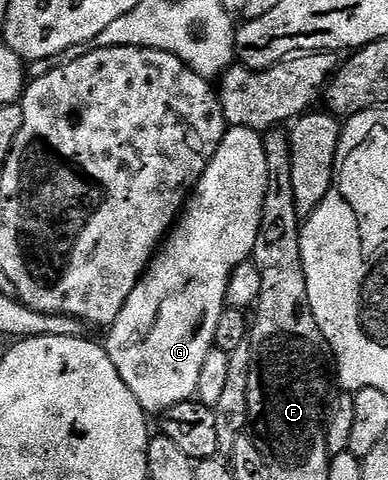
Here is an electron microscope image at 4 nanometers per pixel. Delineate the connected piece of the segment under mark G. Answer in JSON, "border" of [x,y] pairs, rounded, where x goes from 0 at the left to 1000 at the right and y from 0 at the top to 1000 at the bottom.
{"border":[[[595,265],[577,279],[546,338],[500,390],[451,469],[387,546],[356,594],[330,613],[320,646],[281,677],[284,702],[268,708],[273,735],[289,746],[320,804],[340,813],[351,838],[379,860],[412,863],[423,852],[500,833],[515,771],[552,725],[557,671],[585,640],[582,598],[598,563],[652,535],[660,488],[675,469],[675,431],[686,410],[691,338],[675,302],[678,285],[644,267]]]}

